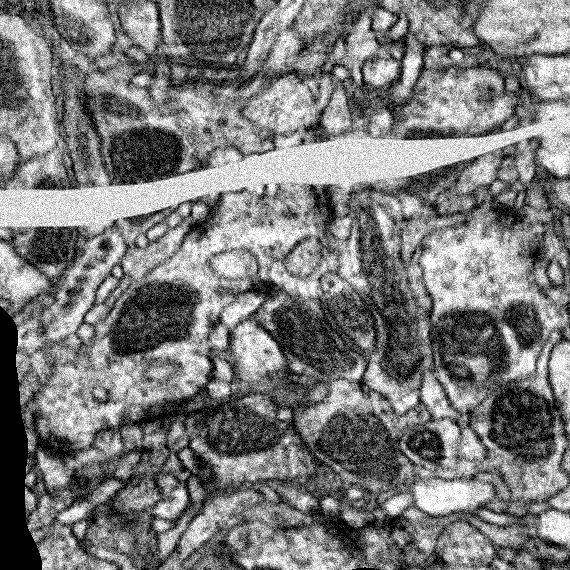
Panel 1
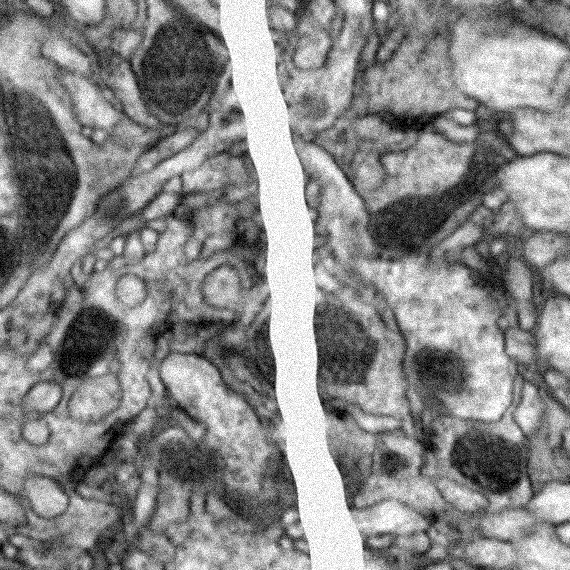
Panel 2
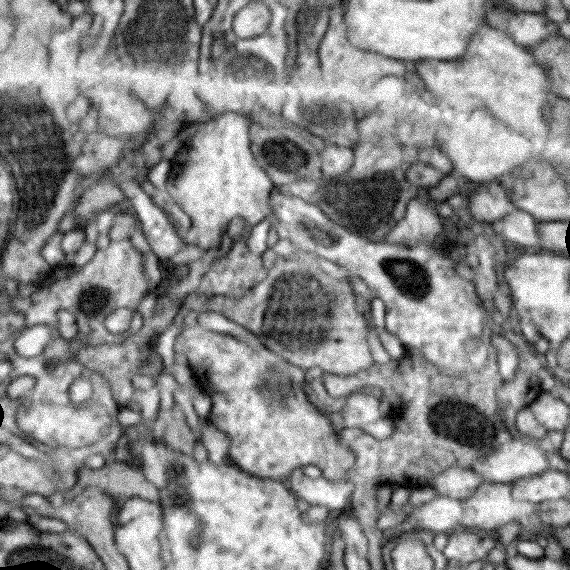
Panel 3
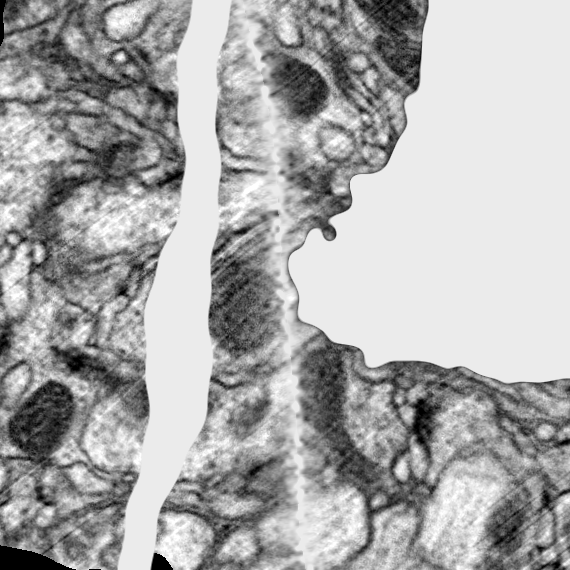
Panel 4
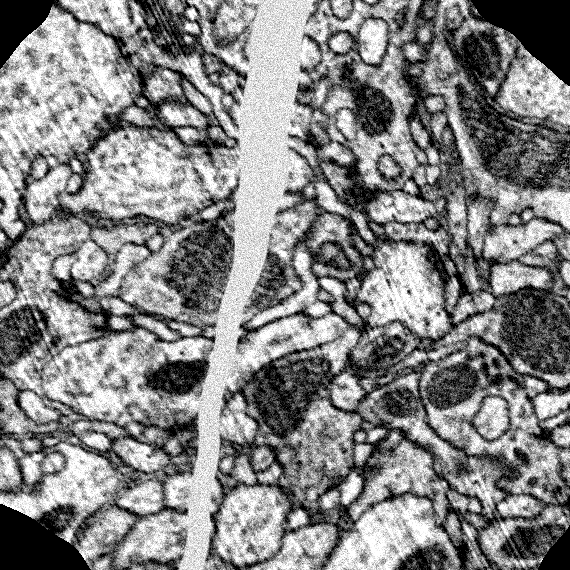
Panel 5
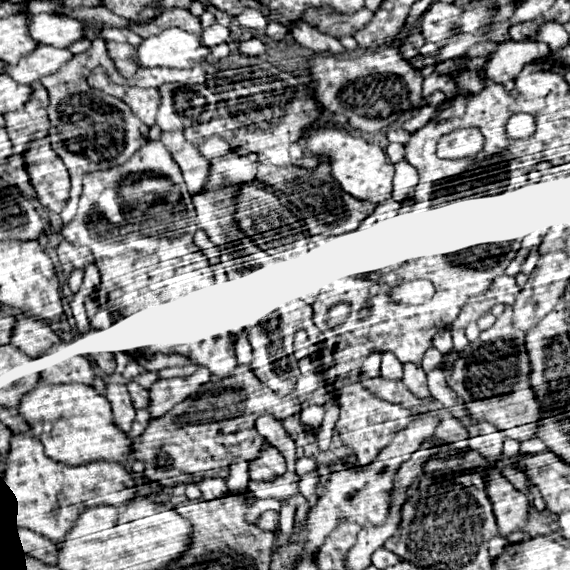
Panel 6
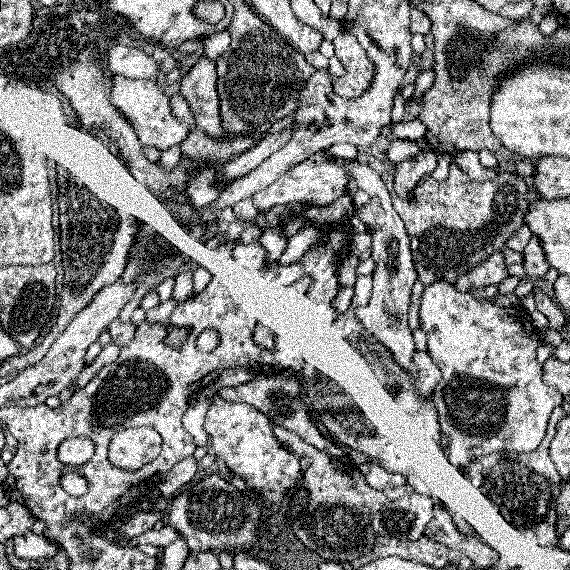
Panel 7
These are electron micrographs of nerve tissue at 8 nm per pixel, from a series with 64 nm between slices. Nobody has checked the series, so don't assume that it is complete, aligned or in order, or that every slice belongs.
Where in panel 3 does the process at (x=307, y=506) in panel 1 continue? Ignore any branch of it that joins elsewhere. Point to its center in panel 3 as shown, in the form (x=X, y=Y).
(x=217, y=444)

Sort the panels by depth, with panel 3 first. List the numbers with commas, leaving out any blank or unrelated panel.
3, 5, 4, 2, 7, 6, 1

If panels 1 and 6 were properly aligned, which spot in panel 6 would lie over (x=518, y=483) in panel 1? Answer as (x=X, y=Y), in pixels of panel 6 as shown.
(x=92, y=71)

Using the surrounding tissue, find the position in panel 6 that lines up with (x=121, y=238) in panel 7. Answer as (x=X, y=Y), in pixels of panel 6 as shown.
(x=530, y=379)

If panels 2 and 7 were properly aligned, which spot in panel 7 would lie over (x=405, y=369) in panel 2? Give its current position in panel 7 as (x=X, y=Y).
(x=438, y=400)

